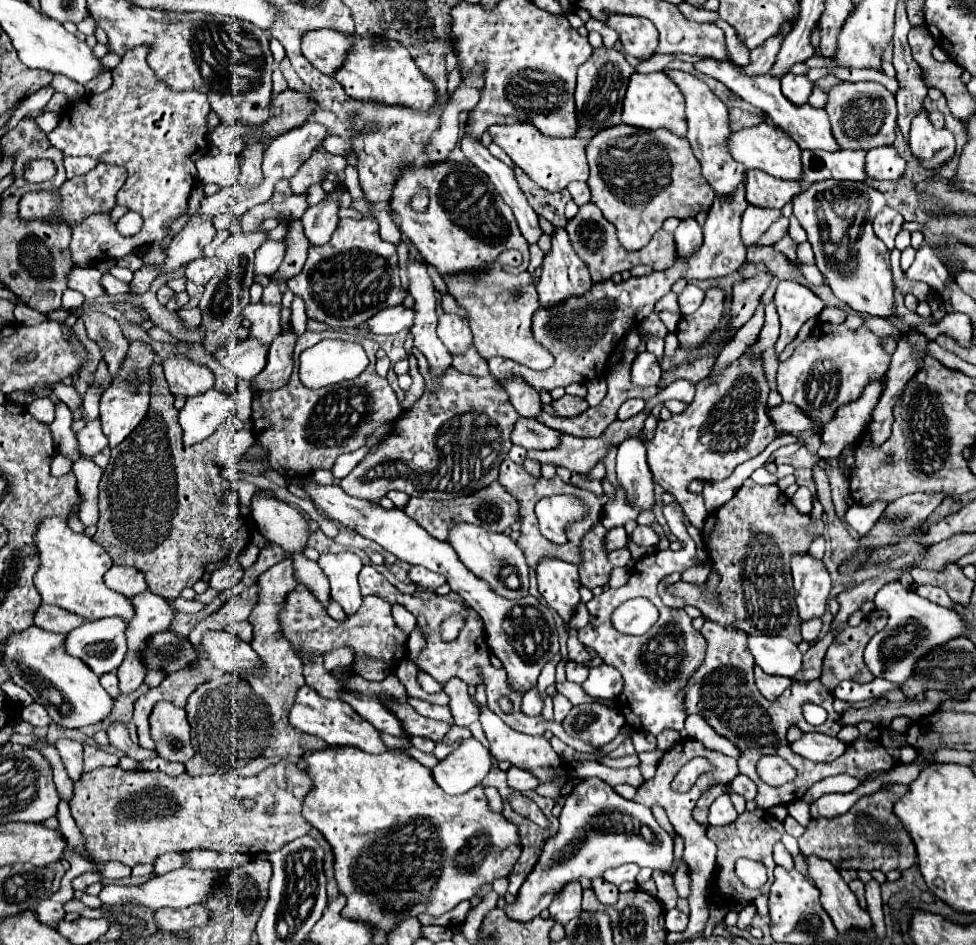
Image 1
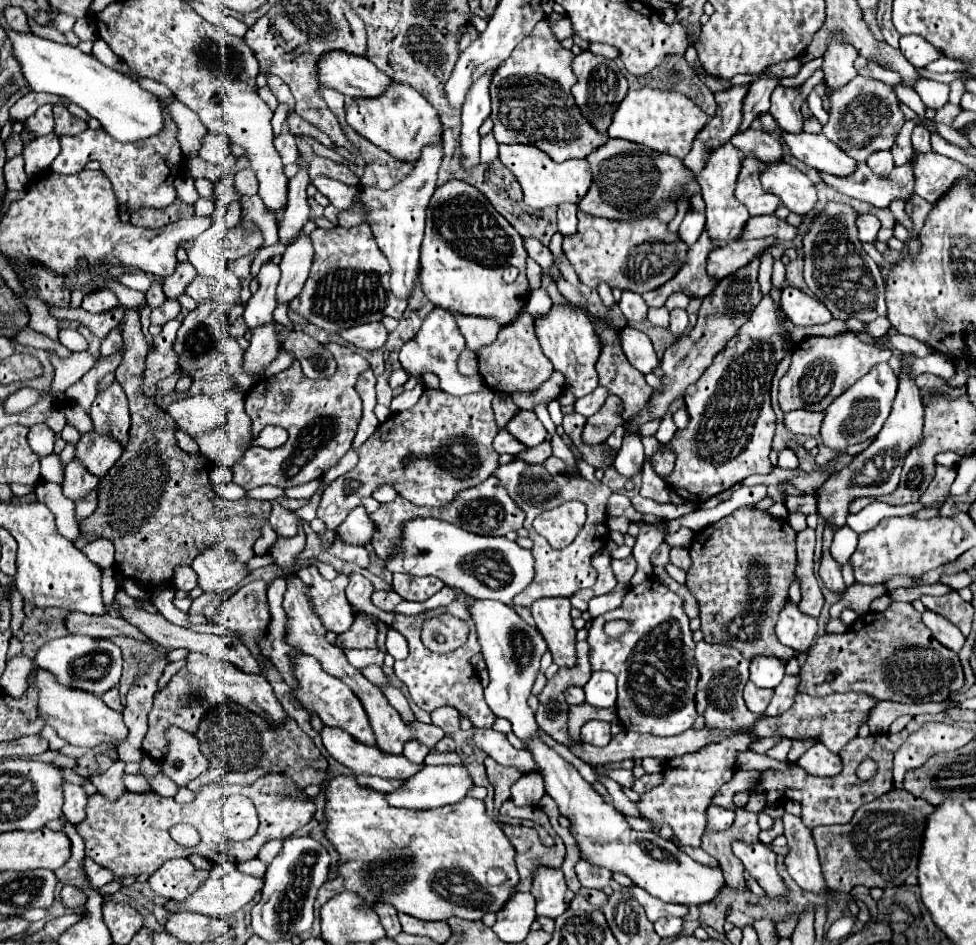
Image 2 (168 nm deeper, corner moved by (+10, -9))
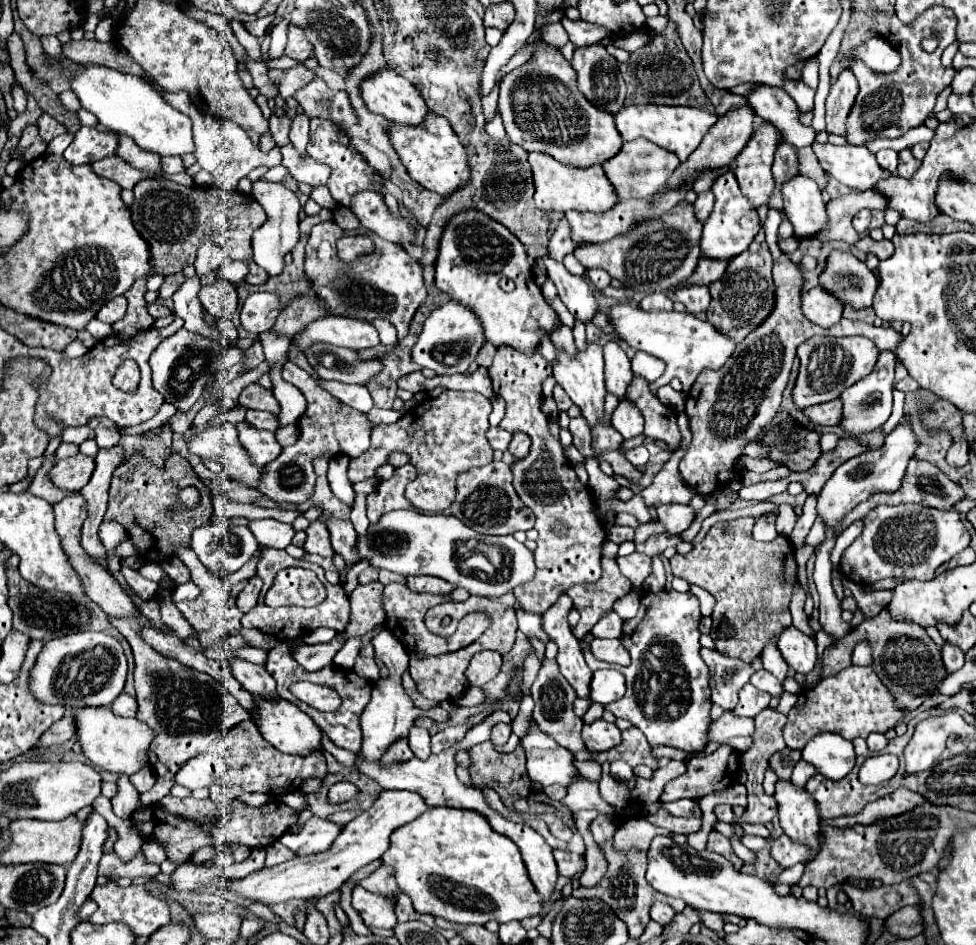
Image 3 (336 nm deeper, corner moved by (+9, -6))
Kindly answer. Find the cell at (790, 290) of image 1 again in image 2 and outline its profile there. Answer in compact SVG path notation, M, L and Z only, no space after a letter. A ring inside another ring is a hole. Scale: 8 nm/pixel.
M796 287L782 289L782 309L794 325L822 325L832 319L824 303Z

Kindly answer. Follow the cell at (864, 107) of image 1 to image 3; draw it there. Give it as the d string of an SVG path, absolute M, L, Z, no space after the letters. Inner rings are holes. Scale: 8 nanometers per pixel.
M933 6L925 10L925 14L921 14L917 24L913 26L901 24L897 16L887 16L887 14L875 16L873 28L877 30L879 36L883 36L893 48L901 52L903 64L899 66L899 70L891 74L879 74L879 72L869 70L861 60L855 60L851 70L859 80L859 94L847 116L845 140L849 144L865 146L865 142L875 140L875 138L899 138L907 130L921 126L925 122L925 118L933 112L937 94L945 86L949 86L955 76L955 68L941 66L943 50L955 42L955 26L957 26L955 14L943 6ZM931 36L939 38L939 46L933 54L927 54L921 48L921 40L931 38Z

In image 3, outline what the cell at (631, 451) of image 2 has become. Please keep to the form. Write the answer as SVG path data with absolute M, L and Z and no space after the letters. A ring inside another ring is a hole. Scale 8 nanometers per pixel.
M621 400L617 410L613 412L613 426L619 430L619 434L629 440L637 434L643 434L643 418L637 412L637 408L631 402Z

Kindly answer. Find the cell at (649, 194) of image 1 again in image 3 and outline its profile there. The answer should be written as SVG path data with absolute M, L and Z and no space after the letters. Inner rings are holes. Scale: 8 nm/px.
M639 138L633 142L623 142L621 150L603 162L603 170L613 184L613 190L619 200L631 200L631 198L649 198L649 194L655 194L661 190L671 174L677 170L679 158L673 152L661 150L661 146L653 146L653 142Z

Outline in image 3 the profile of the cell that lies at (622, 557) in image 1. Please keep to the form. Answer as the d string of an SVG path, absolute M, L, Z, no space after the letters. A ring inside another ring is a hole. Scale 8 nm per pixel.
M633 552L629 556L619 556L617 564L619 564L621 572L631 580L633 588L641 588L643 580L651 572L651 558L647 554L639 554L639 552Z

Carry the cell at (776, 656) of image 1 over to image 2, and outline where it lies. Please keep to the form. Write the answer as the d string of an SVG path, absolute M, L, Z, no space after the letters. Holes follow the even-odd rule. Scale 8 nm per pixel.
M756 657L750 665L750 681L756 687L776 689L784 677L784 661L778 657Z

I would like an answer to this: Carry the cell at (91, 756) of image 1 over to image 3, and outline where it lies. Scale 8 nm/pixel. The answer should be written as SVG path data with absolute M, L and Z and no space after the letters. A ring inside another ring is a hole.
M121 774L117 780L117 794L111 798L113 804L113 812L119 818L129 818L133 814L133 810L137 810L139 806L139 792L135 790L135 786L129 782L129 776Z

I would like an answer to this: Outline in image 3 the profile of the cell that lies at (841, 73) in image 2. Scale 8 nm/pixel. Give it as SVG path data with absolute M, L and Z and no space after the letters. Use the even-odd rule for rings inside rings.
M843 70L831 84L831 92L827 96L827 132L845 134L845 118L853 106L857 90L857 80L851 70Z

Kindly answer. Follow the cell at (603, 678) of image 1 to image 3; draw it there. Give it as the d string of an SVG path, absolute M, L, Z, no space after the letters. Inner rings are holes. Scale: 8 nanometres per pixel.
M609 668L609 670L597 670L593 672L591 680L591 700L607 706L609 702L619 700L625 694L625 678L621 672Z

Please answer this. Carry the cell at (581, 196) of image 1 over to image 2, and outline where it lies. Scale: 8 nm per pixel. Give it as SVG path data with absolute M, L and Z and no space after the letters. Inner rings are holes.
M562 203L558 207L558 231L564 237L576 233L576 211L578 211L578 207L572 203Z

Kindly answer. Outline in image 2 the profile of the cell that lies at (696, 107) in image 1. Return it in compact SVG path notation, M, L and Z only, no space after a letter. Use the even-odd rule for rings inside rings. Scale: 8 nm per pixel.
M726 143L708 155L708 165L698 175L698 185L702 187L702 197L706 203L706 231L708 237L712 237L714 247L724 247L740 239L744 225L750 219L748 209L734 197L738 173L740 173L740 151L732 143Z

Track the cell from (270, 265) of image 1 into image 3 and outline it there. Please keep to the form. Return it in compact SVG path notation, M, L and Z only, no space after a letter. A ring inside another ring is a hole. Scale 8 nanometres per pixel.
M295 116L293 120L293 126L291 126L291 132L289 132L289 138L291 138L291 144L295 146L295 150L299 154L305 154L305 146L307 146L307 138L309 138L309 118L307 116Z

